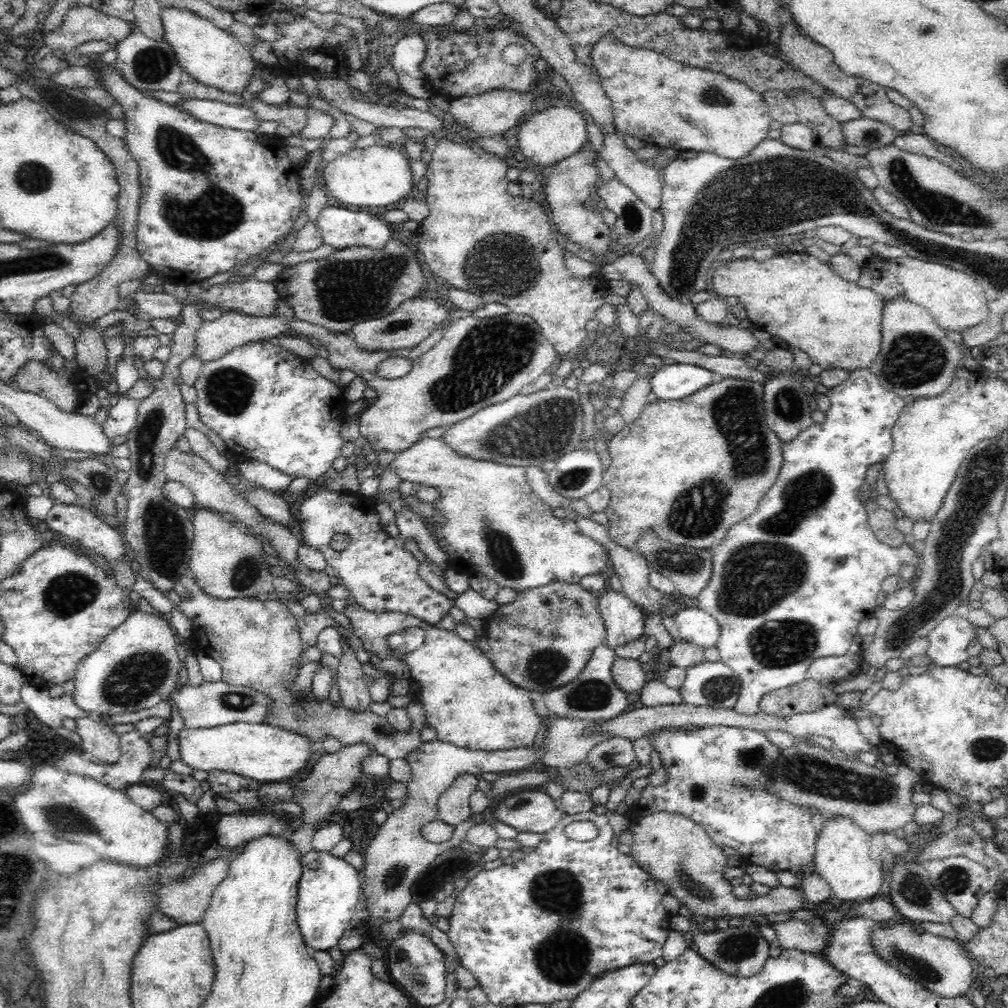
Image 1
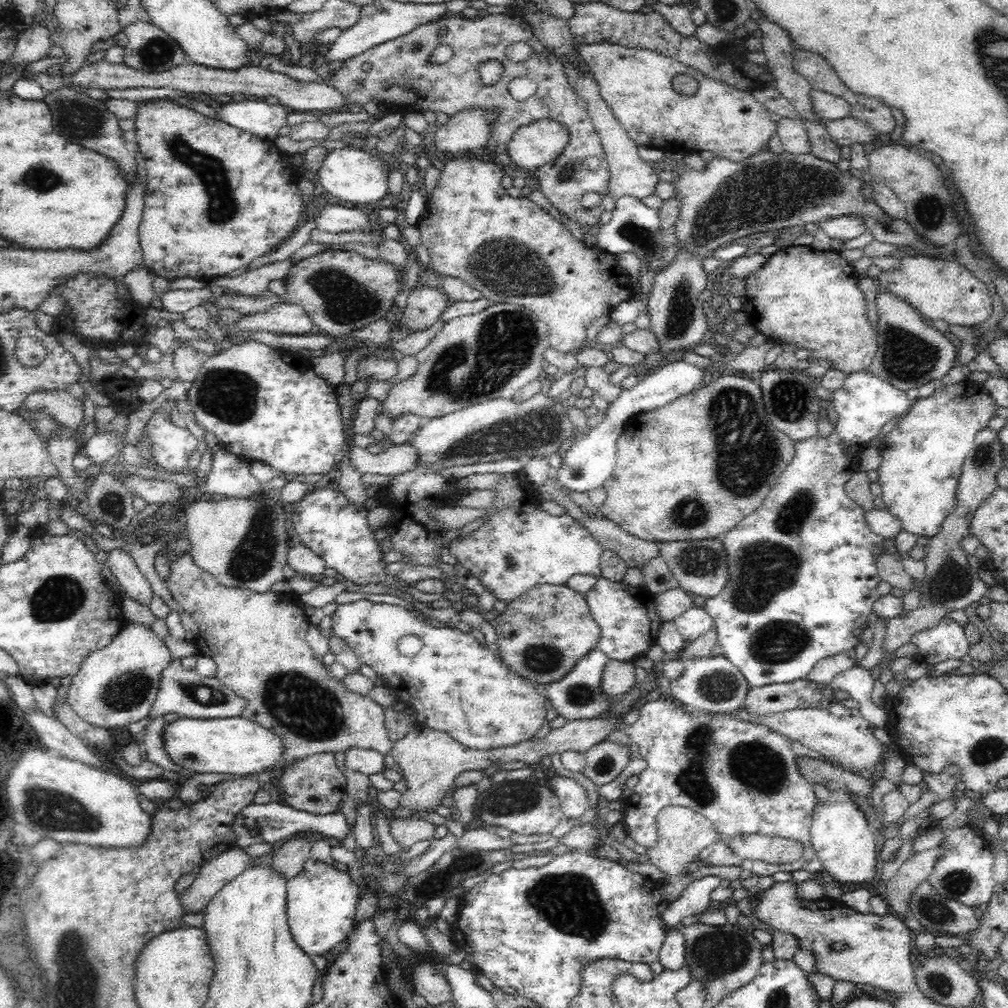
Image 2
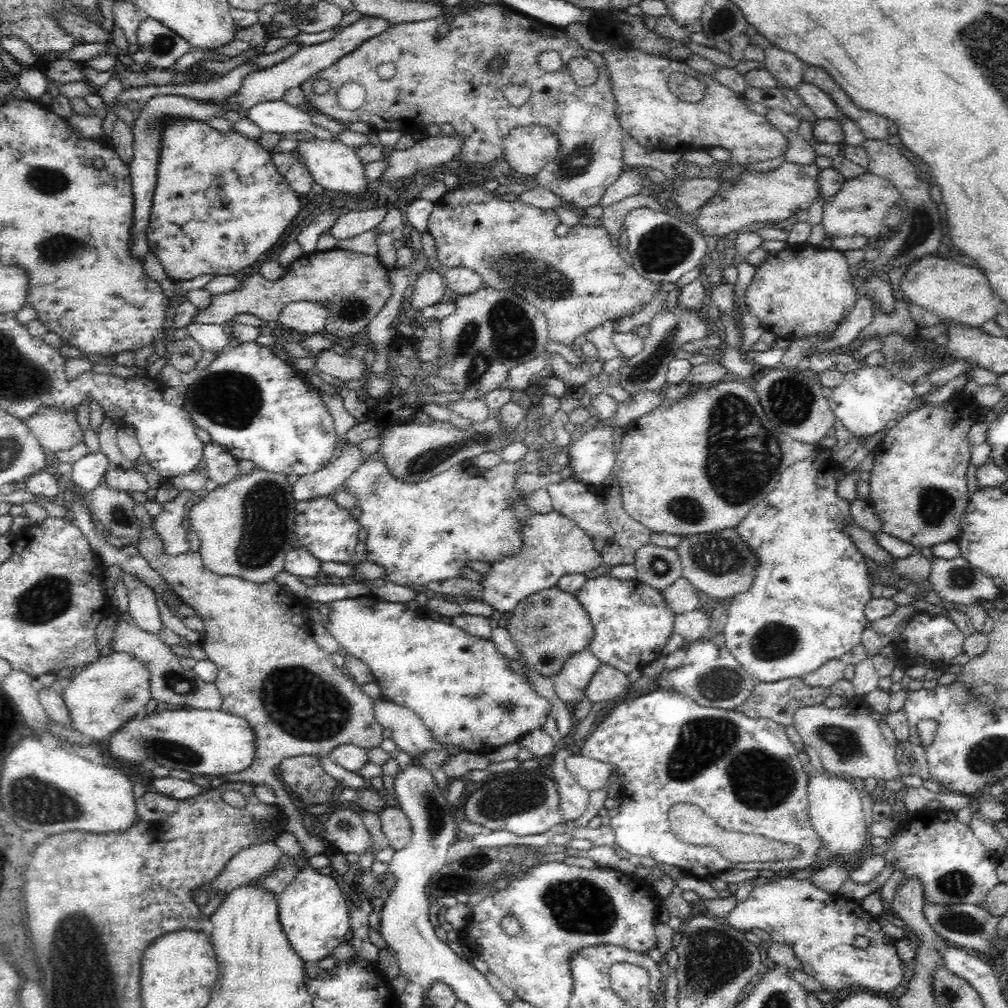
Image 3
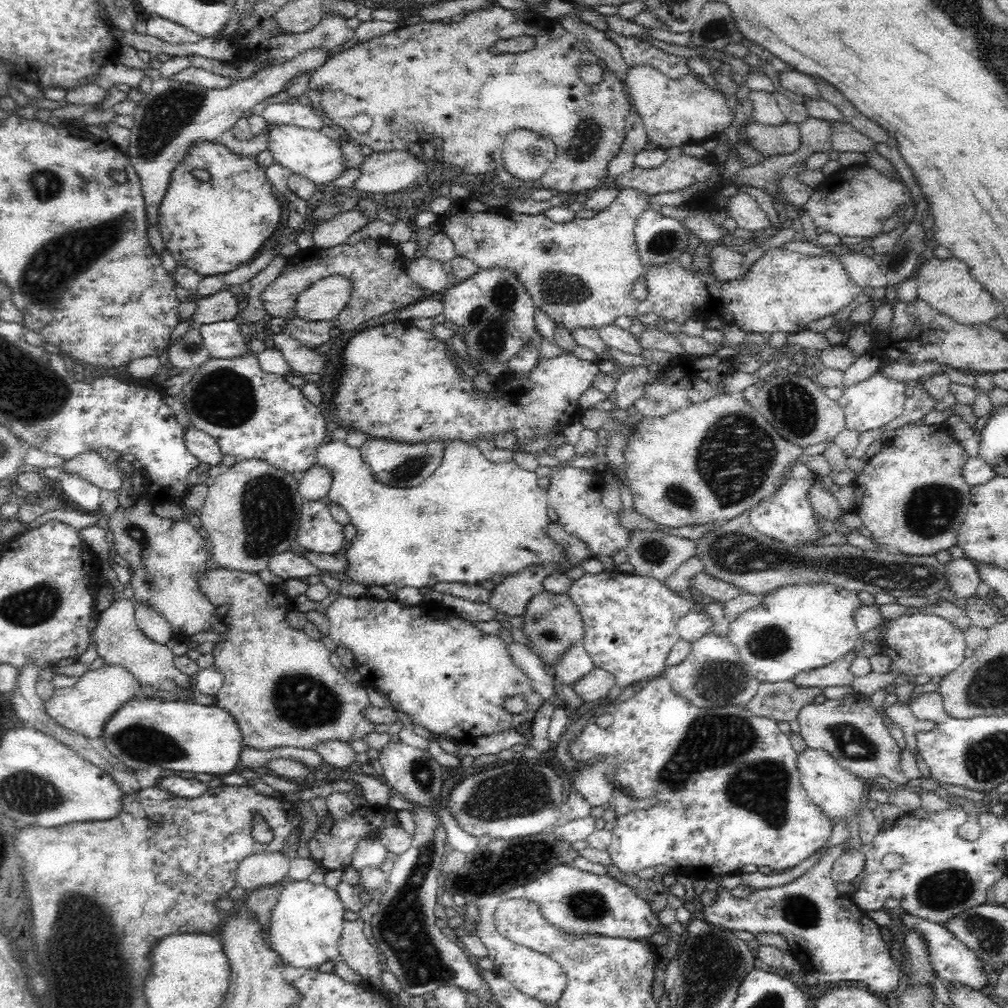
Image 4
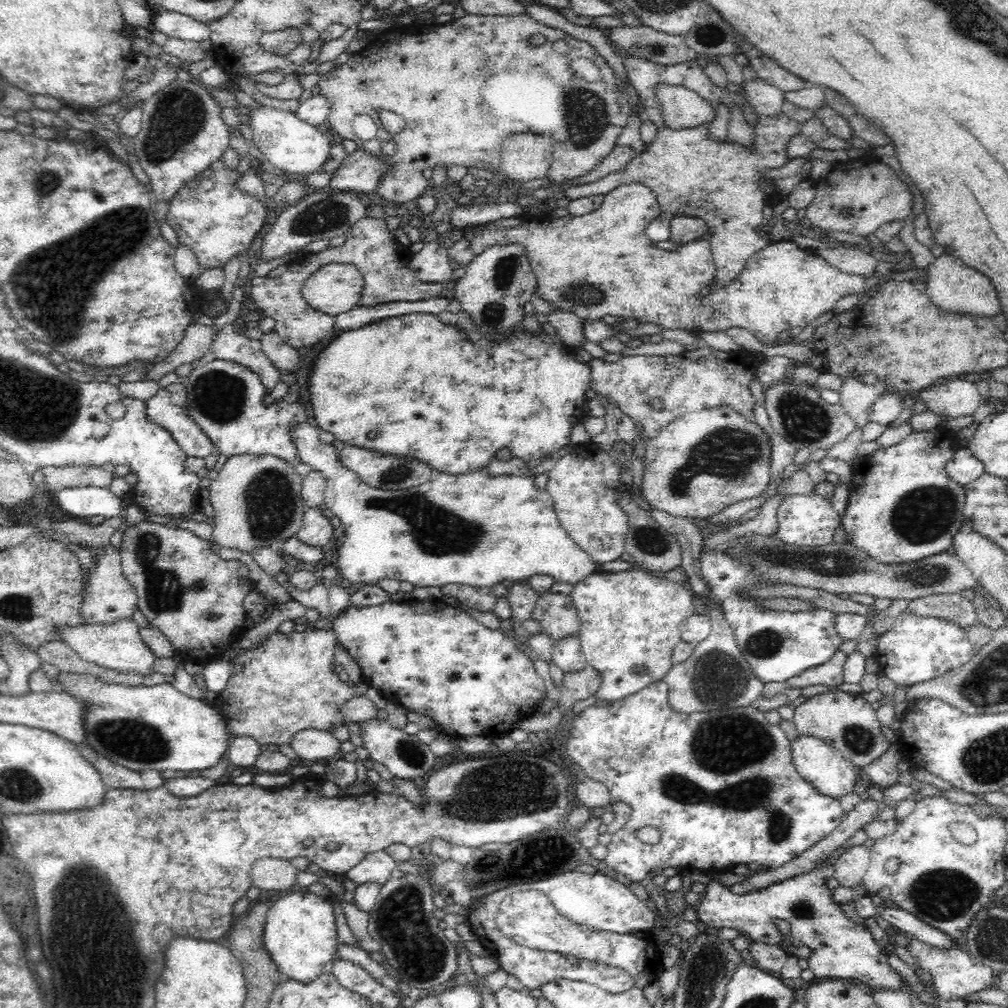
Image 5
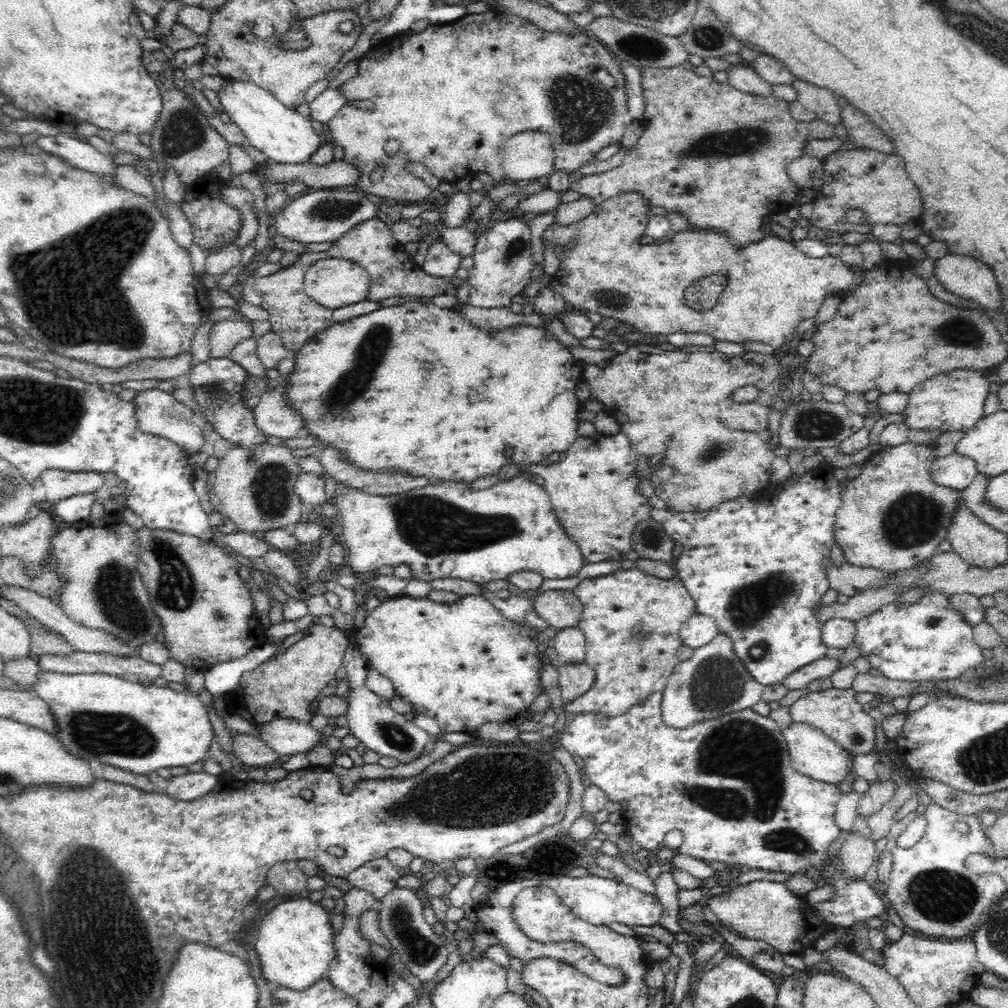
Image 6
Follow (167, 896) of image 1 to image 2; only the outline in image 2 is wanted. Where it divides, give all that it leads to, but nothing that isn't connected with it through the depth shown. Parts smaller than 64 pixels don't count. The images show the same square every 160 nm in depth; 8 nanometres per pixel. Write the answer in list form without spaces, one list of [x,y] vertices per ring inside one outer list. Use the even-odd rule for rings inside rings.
[[[232,846],[230,850],[219,854],[200,869],[191,886],[179,897],[182,907],[188,913],[197,913],[206,909],[219,890],[242,871],[253,865],[255,857],[244,848]]]

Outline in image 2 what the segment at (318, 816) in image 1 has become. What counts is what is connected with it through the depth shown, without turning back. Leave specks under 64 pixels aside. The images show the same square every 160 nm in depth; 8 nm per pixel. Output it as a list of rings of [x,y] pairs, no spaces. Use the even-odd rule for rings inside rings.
[[[318,753],[293,762],[290,767],[284,768],[280,784],[286,794],[287,805],[313,815],[339,810],[346,791],[345,775],[337,768],[334,753]],[[309,835],[287,841],[277,849],[269,866],[278,872],[278,875],[290,880],[300,874],[305,862],[310,859],[311,845]]]

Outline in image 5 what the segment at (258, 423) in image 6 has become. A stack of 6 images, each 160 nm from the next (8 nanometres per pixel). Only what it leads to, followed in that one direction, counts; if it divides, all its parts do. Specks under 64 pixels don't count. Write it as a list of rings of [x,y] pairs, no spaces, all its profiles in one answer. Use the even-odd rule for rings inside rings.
[[[235,323],[214,335],[209,351],[217,360],[231,361],[250,369],[258,375],[266,394],[274,392],[280,371],[264,355],[259,340],[242,335]],[[309,423],[293,425],[289,431],[299,462],[310,464],[327,480],[324,504],[344,526],[338,547],[338,568],[350,582],[377,584],[380,578],[405,580],[414,586],[444,586],[462,584],[478,588],[492,587],[503,580],[524,581],[534,574],[548,575],[554,582],[575,585],[592,573],[598,565],[568,536],[555,511],[553,498],[534,483],[535,476],[547,473],[556,464],[557,456],[542,461],[533,468],[534,475],[490,477],[488,470],[477,470],[460,476],[433,470],[432,478],[417,487],[385,491],[363,483],[358,475],[338,461],[338,449],[321,442],[318,428]]]

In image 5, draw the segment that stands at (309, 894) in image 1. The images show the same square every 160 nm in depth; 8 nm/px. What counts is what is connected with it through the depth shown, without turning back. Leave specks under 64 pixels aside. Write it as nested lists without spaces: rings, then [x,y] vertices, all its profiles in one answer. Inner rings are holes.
[[[291,892],[270,906],[262,932],[262,944],[276,969],[290,980],[308,984],[328,970],[337,957],[337,928],[327,898],[313,893]]]

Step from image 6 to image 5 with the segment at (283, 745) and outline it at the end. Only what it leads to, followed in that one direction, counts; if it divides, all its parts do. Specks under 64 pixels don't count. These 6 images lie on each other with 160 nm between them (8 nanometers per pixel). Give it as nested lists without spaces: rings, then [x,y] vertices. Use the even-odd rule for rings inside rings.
[[[308,728],[296,732],[288,744],[306,765],[320,758],[328,760],[339,757],[340,741],[326,730]]]

